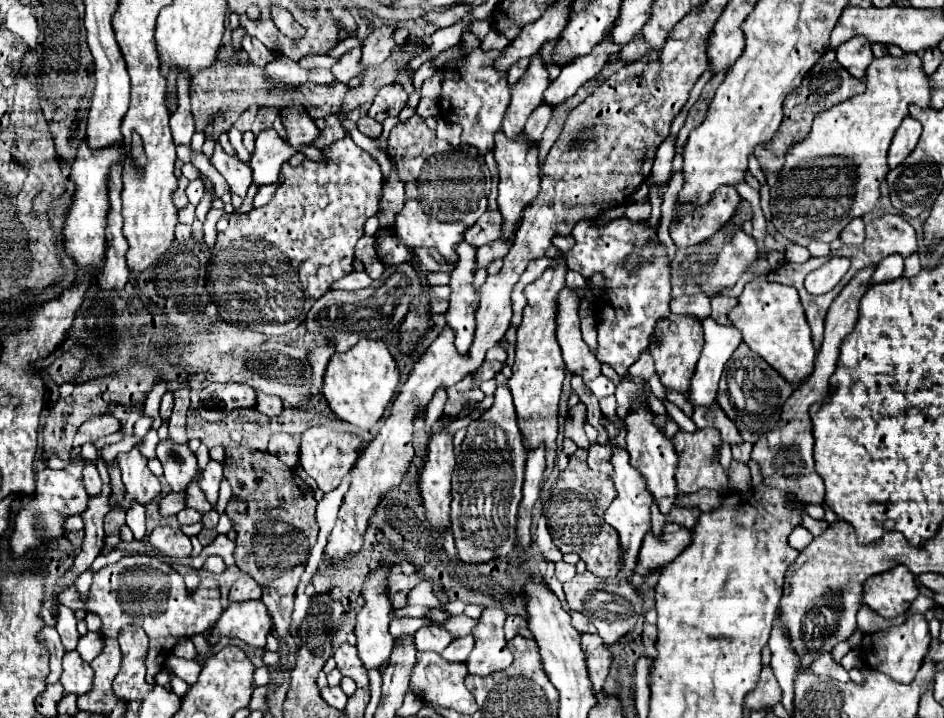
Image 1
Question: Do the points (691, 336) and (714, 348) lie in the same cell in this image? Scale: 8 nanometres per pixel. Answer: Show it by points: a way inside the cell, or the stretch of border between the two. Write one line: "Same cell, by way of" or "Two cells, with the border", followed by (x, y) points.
Two cells, with the border (686, 395), (690, 388), (690, 377), (694, 374), (694, 369), (696, 368), (697, 362), (699, 361), (704, 346), (704, 332), (702, 327), (702, 321)

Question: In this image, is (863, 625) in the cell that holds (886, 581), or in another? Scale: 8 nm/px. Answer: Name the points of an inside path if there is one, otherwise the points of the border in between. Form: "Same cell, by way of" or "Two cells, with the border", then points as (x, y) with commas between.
Two cells, with the border (863, 605), (869, 606), (869, 608), (879, 613), (885, 619), (893, 619), (905, 613)

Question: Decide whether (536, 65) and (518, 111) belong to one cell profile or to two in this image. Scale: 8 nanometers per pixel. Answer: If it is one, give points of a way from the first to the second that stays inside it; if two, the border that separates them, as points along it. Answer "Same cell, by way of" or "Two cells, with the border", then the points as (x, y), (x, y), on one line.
Same cell, by way of (534, 88)

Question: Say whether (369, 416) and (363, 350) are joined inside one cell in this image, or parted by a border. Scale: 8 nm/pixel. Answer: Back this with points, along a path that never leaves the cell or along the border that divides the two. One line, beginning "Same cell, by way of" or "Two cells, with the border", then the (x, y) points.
Same cell, by way of (382, 384)

